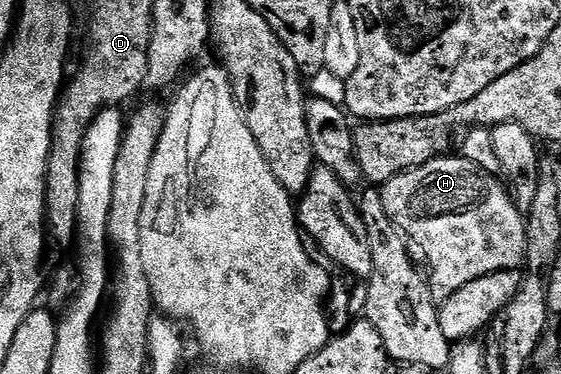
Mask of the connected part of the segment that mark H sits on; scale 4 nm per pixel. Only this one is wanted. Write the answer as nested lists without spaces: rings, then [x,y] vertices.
[[[451,158],[431,159],[381,187],[385,213],[414,246],[416,243],[423,250],[431,270],[431,298],[436,304],[453,297],[457,289],[477,281],[477,277],[518,268],[527,254],[527,225],[508,188],[479,164]]]

